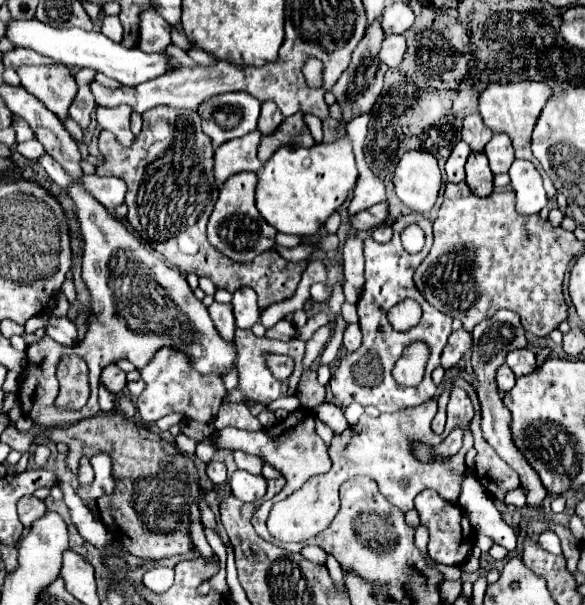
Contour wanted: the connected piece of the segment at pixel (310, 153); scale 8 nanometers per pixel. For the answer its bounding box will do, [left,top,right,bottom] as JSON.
[256,136,358,236]

